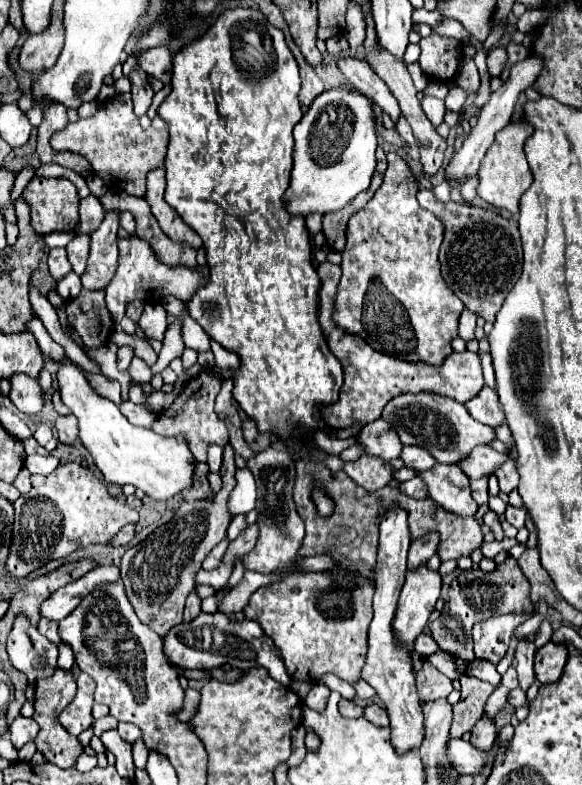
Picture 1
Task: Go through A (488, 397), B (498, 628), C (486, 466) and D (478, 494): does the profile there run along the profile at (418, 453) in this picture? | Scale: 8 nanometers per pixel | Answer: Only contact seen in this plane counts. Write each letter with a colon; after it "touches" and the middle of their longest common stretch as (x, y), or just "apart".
A: apart
B: apart
C: apart
D: apart

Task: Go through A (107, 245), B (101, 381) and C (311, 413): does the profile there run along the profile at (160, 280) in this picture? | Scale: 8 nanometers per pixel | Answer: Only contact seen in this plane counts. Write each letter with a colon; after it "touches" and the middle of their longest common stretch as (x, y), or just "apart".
A: touches (116, 266)
B: apart
C: touches (198, 289)

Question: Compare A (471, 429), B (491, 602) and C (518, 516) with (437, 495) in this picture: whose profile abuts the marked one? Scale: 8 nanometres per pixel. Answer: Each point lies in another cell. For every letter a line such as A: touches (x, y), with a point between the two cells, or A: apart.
A: touches (447, 463)
B: apart
C: apart

